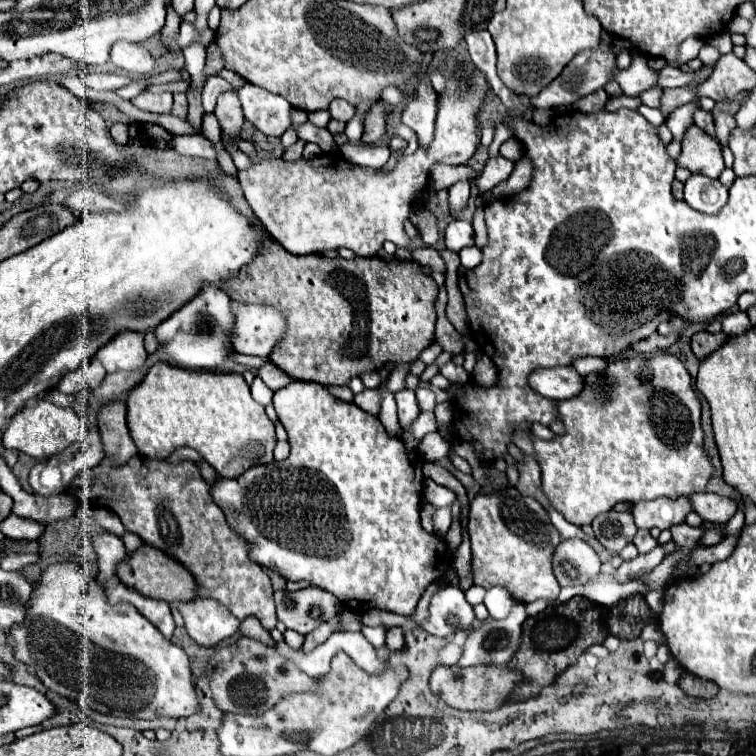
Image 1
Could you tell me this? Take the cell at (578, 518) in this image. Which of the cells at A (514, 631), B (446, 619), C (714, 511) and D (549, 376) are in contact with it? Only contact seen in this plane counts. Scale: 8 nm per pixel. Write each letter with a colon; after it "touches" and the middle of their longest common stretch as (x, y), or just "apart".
A: apart
B: apart
C: touches (697, 492)
D: touches (574, 395)

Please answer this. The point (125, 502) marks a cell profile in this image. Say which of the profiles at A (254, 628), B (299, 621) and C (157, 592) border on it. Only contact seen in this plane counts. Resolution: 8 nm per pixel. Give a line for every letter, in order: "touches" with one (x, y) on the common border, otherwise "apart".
A: touches (258, 620)
B: touches (274, 605)
C: touches (177, 561)

